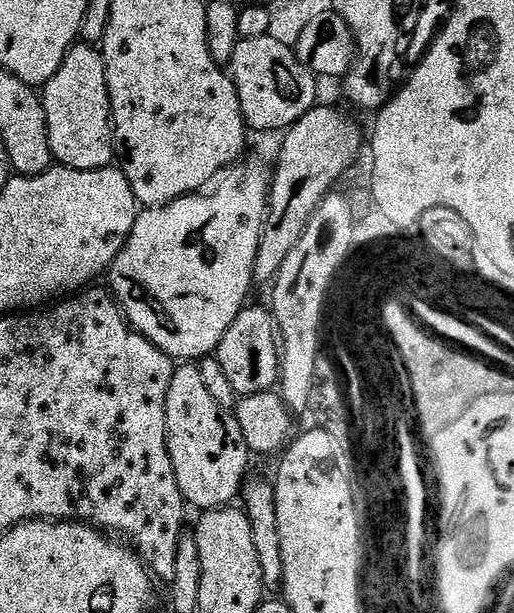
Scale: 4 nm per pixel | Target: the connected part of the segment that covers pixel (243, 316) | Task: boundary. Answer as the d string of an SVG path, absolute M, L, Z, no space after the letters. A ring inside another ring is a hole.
M254 304L248 305L235 317L229 332L221 340L217 357L229 384L233 384L236 395L265 394L278 383L280 343L277 341L275 315L270 309Z

